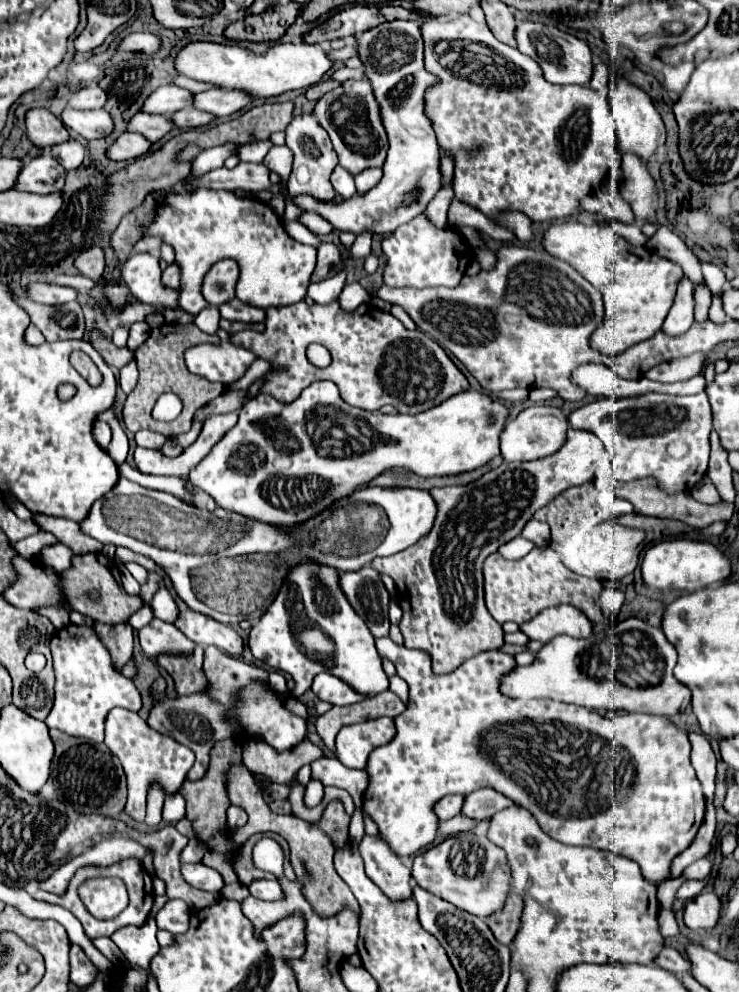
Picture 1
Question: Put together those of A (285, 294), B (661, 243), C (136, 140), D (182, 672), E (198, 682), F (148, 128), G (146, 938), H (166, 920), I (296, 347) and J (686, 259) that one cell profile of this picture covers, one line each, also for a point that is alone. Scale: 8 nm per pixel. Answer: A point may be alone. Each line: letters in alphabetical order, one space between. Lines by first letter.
A
B J
C
D E
F
G
H
I

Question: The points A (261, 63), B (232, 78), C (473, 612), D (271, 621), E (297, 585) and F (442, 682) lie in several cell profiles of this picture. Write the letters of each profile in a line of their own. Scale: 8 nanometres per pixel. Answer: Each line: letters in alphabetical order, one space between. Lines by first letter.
A B
C
D E
F

